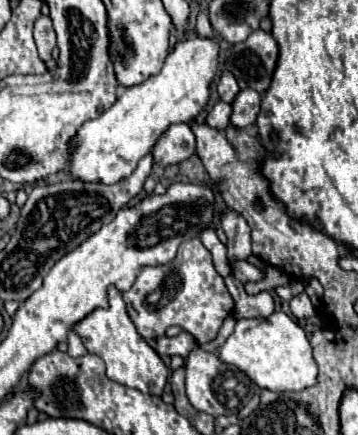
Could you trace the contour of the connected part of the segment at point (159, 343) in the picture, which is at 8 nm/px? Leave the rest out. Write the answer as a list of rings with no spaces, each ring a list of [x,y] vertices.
[[[182,331],[180,335],[176,335],[176,337],[172,337],[172,339],[168,339],[168,337],[160,337],[160,339],[156,339],[156,351],[160,353],[160,355],[180,355],[180,357],[188,357],[188,353],[192,351],[192,349],[196,349],[198,347],[198,343],[196,343],[196,339],[190,335],[190,333],[186,333],[186,331]]]

